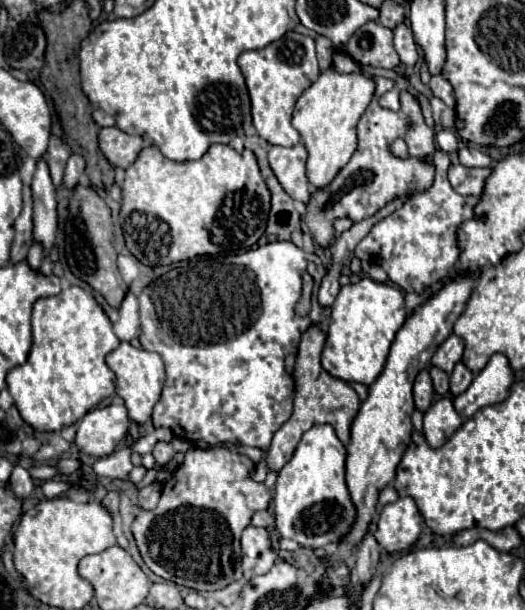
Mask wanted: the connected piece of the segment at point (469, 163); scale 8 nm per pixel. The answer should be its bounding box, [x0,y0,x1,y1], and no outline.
[459,148,491,168]

